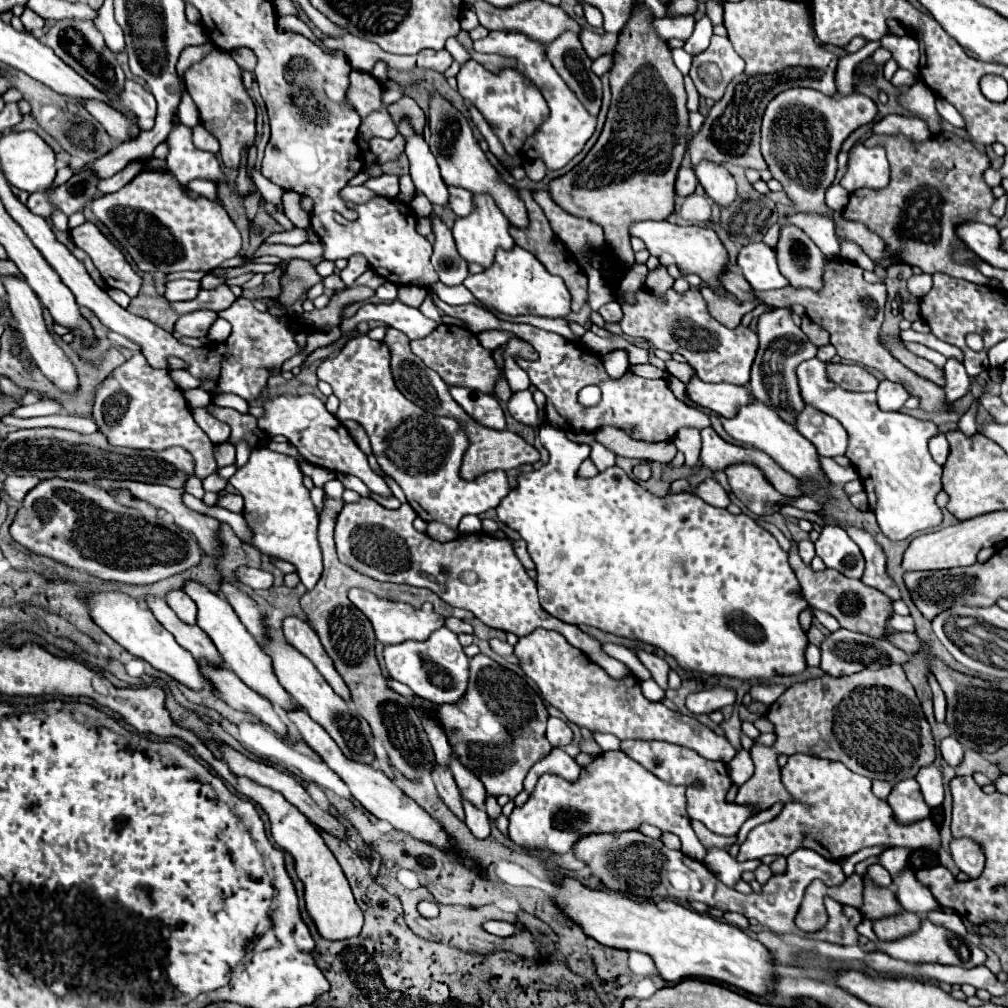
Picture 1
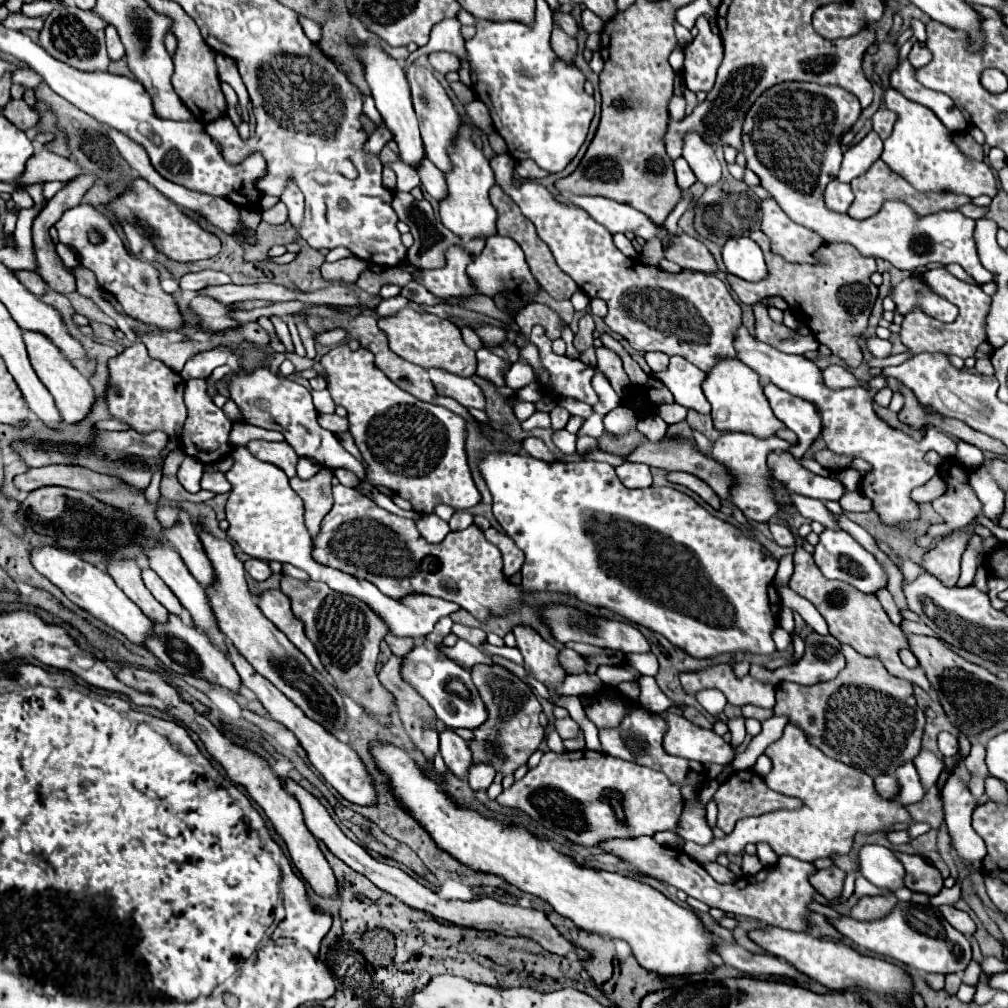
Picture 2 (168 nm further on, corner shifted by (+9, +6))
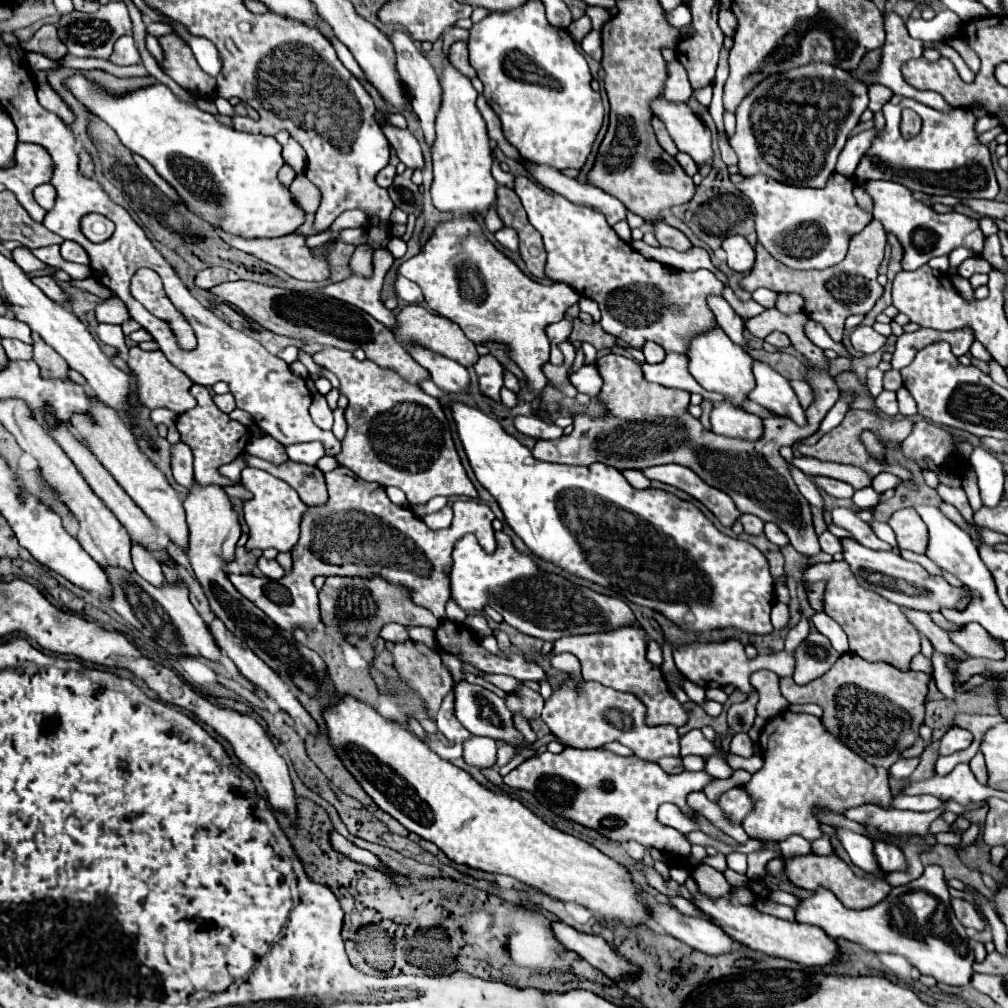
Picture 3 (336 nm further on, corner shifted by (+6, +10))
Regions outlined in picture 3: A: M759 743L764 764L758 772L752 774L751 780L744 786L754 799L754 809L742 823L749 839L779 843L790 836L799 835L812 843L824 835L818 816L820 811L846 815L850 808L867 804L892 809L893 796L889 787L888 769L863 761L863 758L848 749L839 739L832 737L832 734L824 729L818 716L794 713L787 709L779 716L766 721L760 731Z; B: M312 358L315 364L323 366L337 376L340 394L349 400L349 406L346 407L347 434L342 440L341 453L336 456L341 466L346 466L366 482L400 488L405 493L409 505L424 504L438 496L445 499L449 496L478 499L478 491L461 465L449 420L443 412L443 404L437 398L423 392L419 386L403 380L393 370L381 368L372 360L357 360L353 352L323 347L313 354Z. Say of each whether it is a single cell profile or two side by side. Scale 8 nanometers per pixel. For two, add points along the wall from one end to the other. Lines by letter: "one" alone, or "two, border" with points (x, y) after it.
A: one
B: one

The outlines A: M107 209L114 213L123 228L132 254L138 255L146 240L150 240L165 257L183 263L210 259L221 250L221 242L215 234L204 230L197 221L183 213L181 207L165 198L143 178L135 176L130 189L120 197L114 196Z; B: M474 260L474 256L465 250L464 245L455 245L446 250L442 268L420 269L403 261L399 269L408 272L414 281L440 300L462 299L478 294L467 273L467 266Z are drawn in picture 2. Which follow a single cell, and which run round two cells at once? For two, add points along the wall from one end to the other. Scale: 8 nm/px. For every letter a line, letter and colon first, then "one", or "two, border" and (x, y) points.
A: one
B: one

